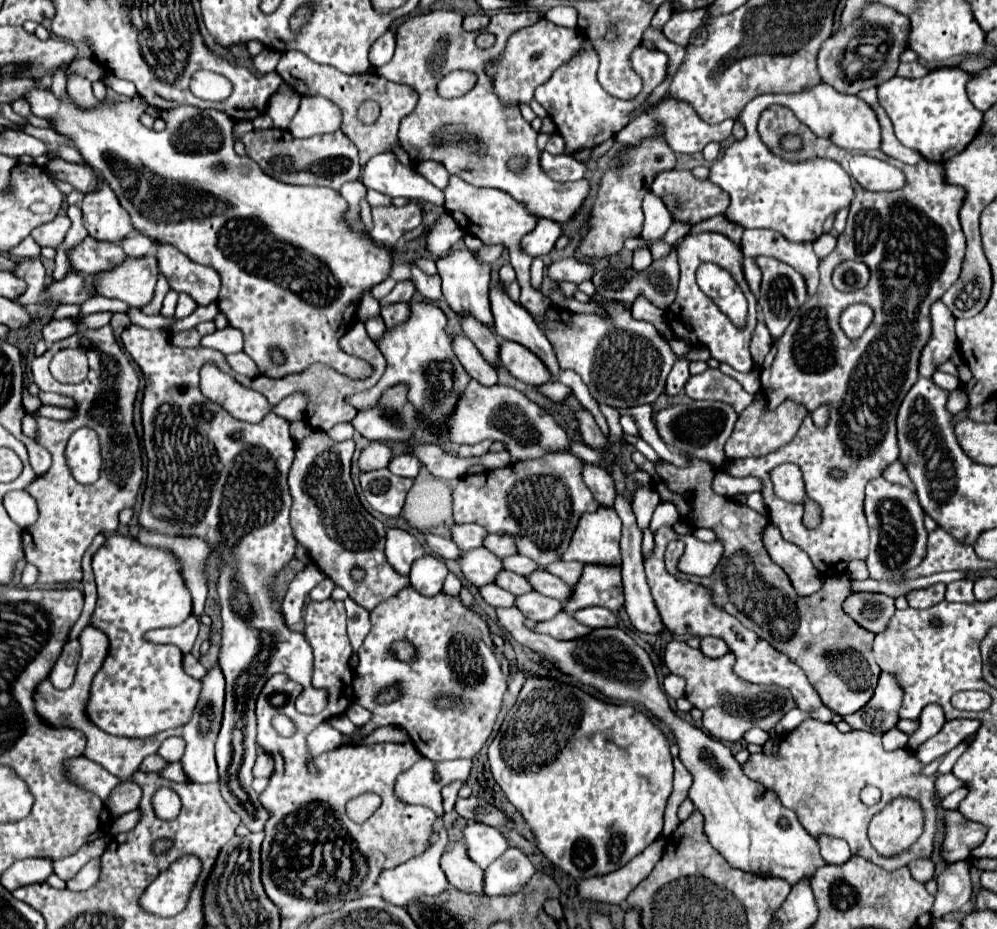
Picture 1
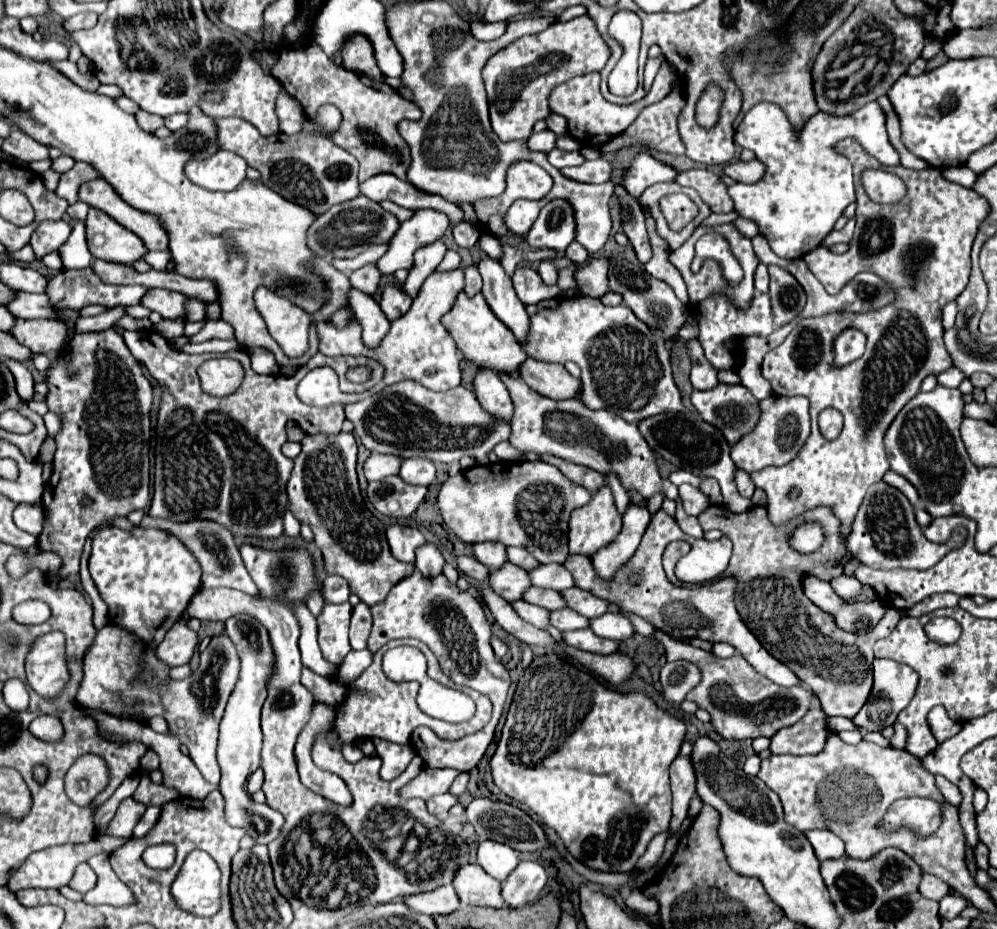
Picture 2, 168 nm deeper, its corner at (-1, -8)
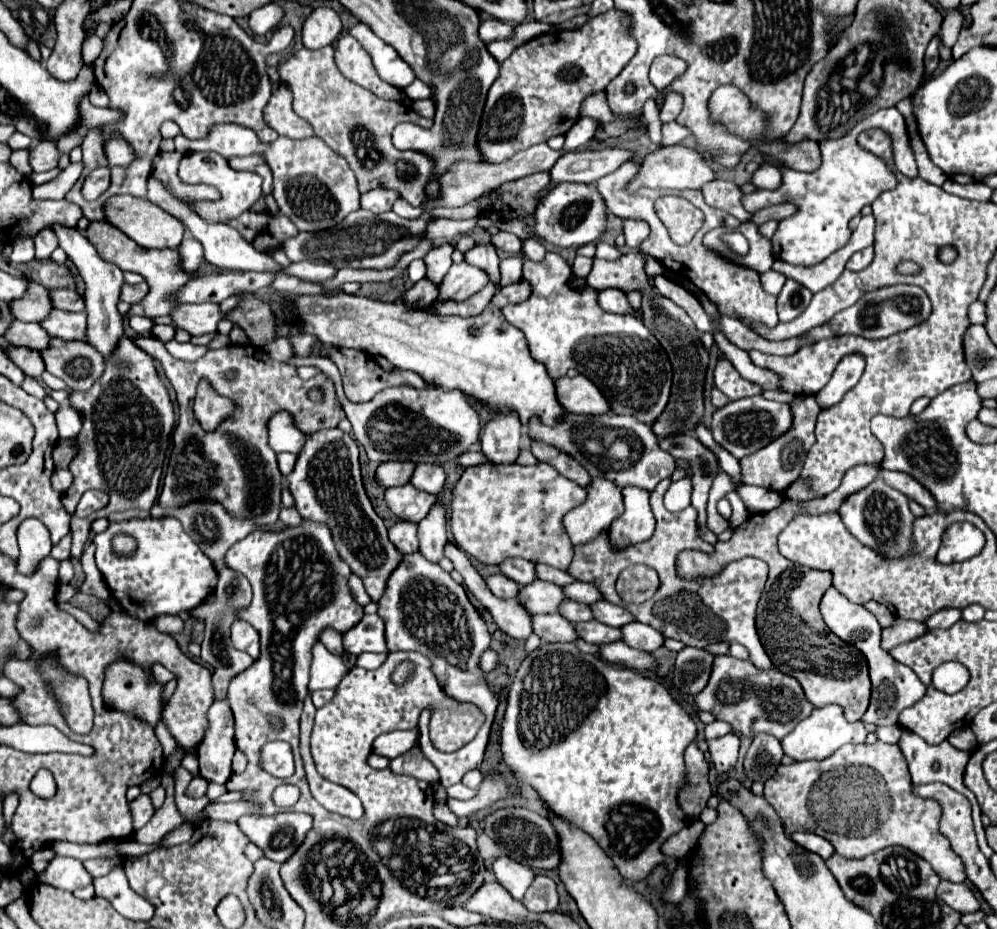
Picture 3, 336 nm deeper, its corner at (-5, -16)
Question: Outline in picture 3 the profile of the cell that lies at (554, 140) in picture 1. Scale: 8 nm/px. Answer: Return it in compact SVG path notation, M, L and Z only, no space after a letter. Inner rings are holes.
M604 148L604 150L592 150L592 152L568 152L564 154L554 168L550 170L550 176L554 182L584 182L590 184L592 180L598 180L620 164L630 160L630 152L624 148Z

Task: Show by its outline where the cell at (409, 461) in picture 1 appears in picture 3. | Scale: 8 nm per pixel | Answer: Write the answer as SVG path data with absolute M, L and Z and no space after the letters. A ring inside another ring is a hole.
M418 464L414 474L412 474L410 484L418 490L426 490L426 492L436 496L442 490L444 480L446 480L446 476L444 476L442 466L438 466L438 464Z

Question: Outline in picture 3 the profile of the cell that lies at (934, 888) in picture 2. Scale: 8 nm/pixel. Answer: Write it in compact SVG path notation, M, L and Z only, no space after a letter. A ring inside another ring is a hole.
M942 880L936 890L936 896L958 912L970 912L980 908L980 902L974 898L974 894L968 890L966 884L952 884Z

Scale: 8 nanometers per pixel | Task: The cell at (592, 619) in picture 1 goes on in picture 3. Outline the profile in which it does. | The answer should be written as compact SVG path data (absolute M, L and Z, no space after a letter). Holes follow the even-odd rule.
M630 622L624 628L620 628L620 632L622 632L622 642L626 642L630 648L644 652L652 652L660 648L664 642L664 636L660 636L658 630L640 622Z

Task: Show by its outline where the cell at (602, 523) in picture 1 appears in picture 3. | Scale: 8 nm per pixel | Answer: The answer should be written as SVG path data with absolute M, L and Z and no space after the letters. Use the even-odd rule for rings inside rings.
M592 480L586 502L564 516L564 528L574 546L588 544L606 532L622 512L622 492L610 480Z

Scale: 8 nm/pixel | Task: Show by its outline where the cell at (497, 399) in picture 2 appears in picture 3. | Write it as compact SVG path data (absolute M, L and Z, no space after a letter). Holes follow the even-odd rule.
M494 412L494 418L484 426L480 446L494 464L514 464L520 452L522 422L514 412Z

